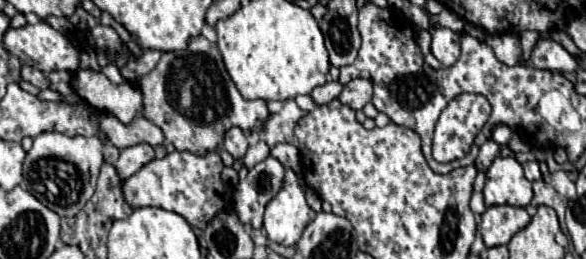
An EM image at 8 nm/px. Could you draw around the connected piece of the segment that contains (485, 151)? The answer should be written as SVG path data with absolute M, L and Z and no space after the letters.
M487 140L487 142L479 148L479 156L477 156L477 160L475 160L475 168L477 168L479 172L485 172L487 166L491 166L491 162L499 156L499 150L501 150L501 146L499 146L497 142Z

